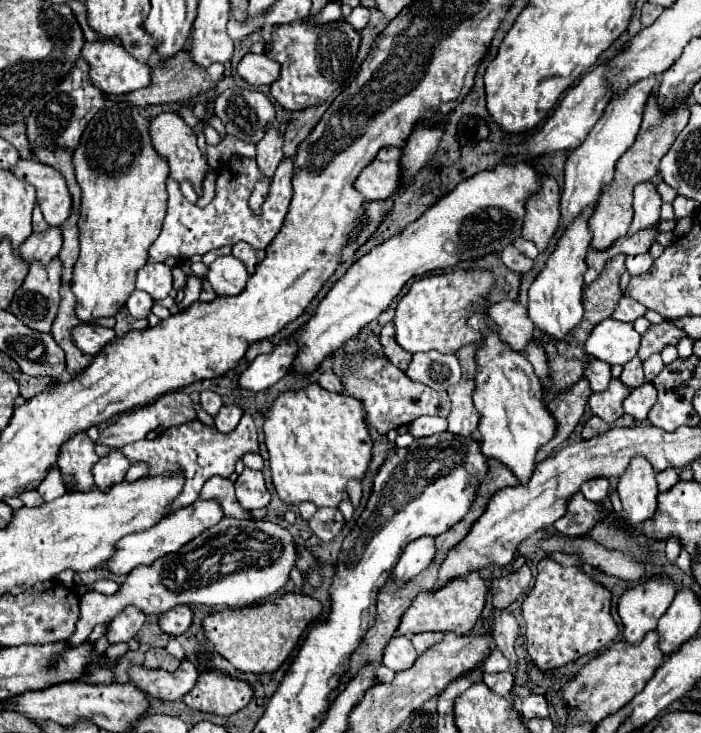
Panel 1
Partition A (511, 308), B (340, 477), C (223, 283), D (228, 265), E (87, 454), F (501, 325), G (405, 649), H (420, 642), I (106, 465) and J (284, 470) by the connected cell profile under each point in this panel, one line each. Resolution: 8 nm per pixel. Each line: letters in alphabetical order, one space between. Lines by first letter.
A F
B J
C D
E
G
H
I

